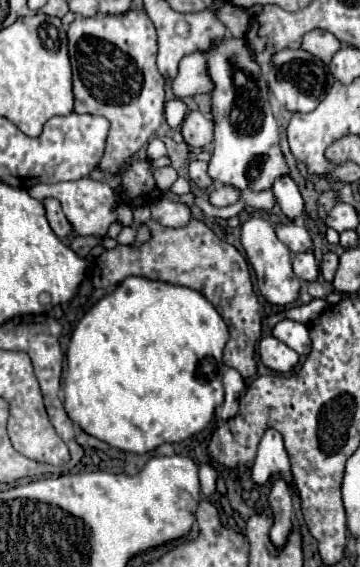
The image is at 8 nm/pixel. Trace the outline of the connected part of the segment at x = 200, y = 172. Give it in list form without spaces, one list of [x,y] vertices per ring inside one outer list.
[[[191,161],[189,163],[189,177],[197,187],[209,187],[213,181],[207,175],[207,163],[205,161]]]

